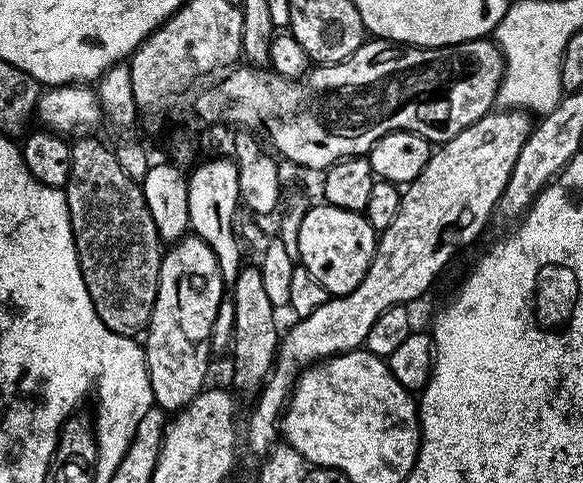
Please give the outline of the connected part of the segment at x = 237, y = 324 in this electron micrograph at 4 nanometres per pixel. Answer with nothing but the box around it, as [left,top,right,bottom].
[231,267,279,393]

